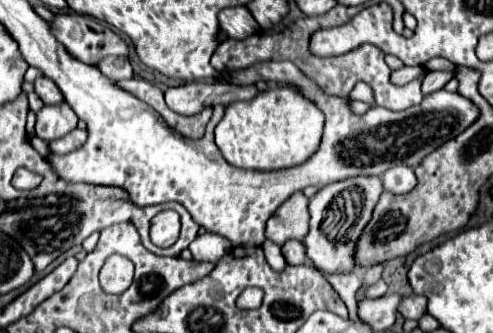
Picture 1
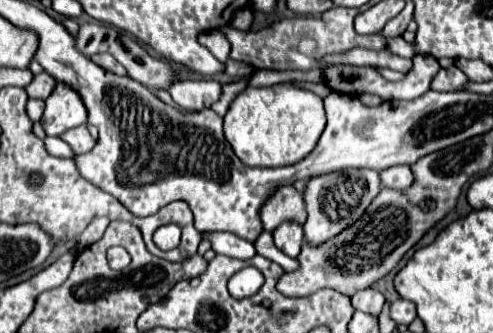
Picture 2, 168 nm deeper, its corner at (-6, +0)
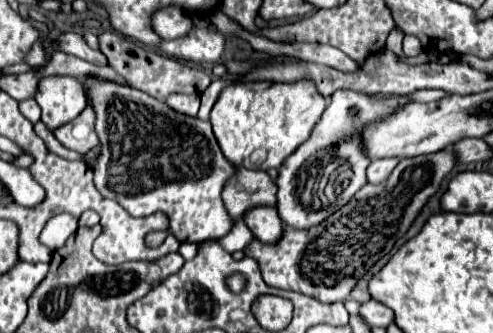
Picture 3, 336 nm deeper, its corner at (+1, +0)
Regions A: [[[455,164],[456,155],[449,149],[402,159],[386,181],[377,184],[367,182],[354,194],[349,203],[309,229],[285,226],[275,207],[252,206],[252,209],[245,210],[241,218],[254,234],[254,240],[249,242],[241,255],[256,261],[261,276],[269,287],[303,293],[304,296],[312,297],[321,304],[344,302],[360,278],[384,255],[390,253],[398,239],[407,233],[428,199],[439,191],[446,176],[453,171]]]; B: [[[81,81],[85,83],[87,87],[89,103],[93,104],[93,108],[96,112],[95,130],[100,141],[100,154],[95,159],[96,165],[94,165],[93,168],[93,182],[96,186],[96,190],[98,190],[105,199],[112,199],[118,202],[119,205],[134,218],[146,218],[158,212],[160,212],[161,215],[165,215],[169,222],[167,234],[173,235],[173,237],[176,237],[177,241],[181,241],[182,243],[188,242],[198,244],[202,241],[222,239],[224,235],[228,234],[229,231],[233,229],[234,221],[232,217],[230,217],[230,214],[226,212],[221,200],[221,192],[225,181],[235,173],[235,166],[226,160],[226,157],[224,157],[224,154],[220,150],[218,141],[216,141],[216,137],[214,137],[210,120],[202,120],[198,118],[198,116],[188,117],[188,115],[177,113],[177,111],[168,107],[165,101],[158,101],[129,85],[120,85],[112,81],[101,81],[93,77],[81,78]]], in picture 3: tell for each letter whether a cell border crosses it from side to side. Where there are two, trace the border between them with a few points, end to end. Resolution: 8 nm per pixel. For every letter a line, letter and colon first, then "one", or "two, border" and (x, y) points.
A: two, border (284, 225), (279, 237), (271, 243), (263, 242), (257, 237), (254, 238)
B: one

